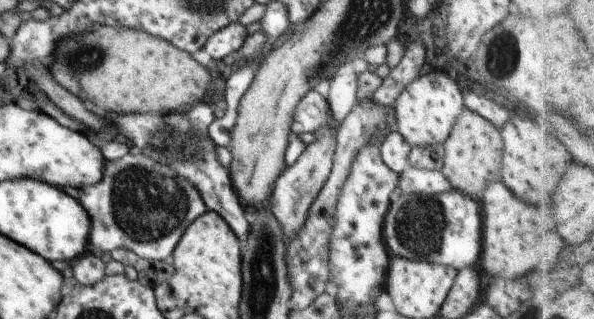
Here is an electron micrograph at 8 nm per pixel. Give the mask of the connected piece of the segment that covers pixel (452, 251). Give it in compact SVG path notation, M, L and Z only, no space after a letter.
M458 190L426 194L401 194L391 201L383 221L384 241L390 253L412 261L427 261L454 269L474 268L483 246L480 203Z

